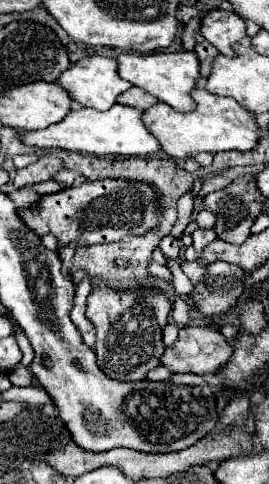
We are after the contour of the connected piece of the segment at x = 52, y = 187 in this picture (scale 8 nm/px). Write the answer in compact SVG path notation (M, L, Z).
M45 181L45 183L39 183L39 185L33 185L31 187L33 191L37 191L37 193L41 193L41 195L47 195L47 193L57 193L57 191L61 191L63 189L63 185L59 183L59 181Z

